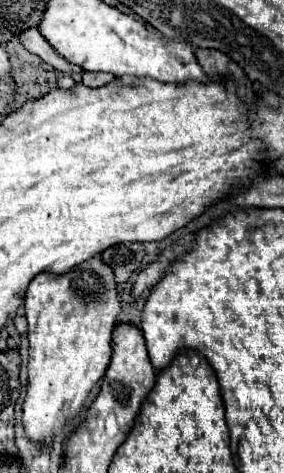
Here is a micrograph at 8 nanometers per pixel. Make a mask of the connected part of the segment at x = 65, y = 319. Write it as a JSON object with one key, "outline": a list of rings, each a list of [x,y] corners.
{"outline":[[[93,257],[65,275],[39,273],[25,297],[25,317],[29,323],[29,385],[27,397],[23,403],[23,425],[25,433],[35,443],[51,443],[53,435],[65,427],[83,407],[93,385],[105,375],[105,369],[111,359],[111,333],[117,325],[117,315],[121,311],[117,297],[117,283],[113,269]]]}

